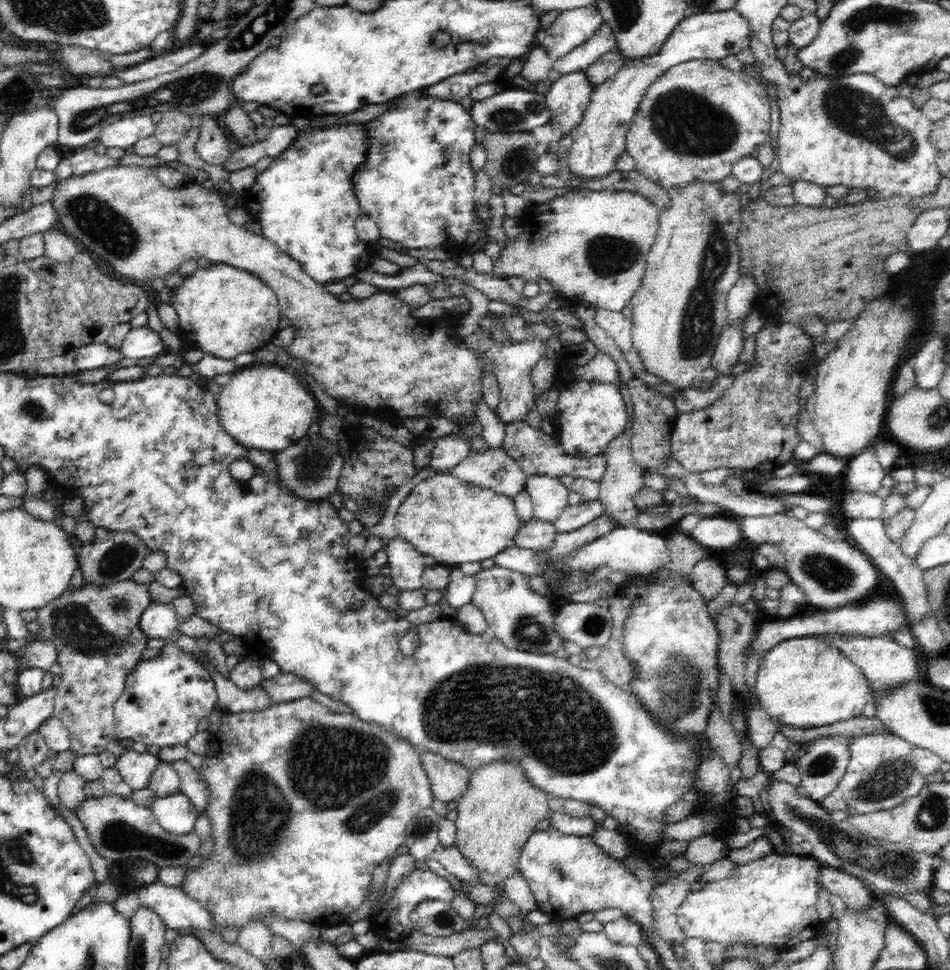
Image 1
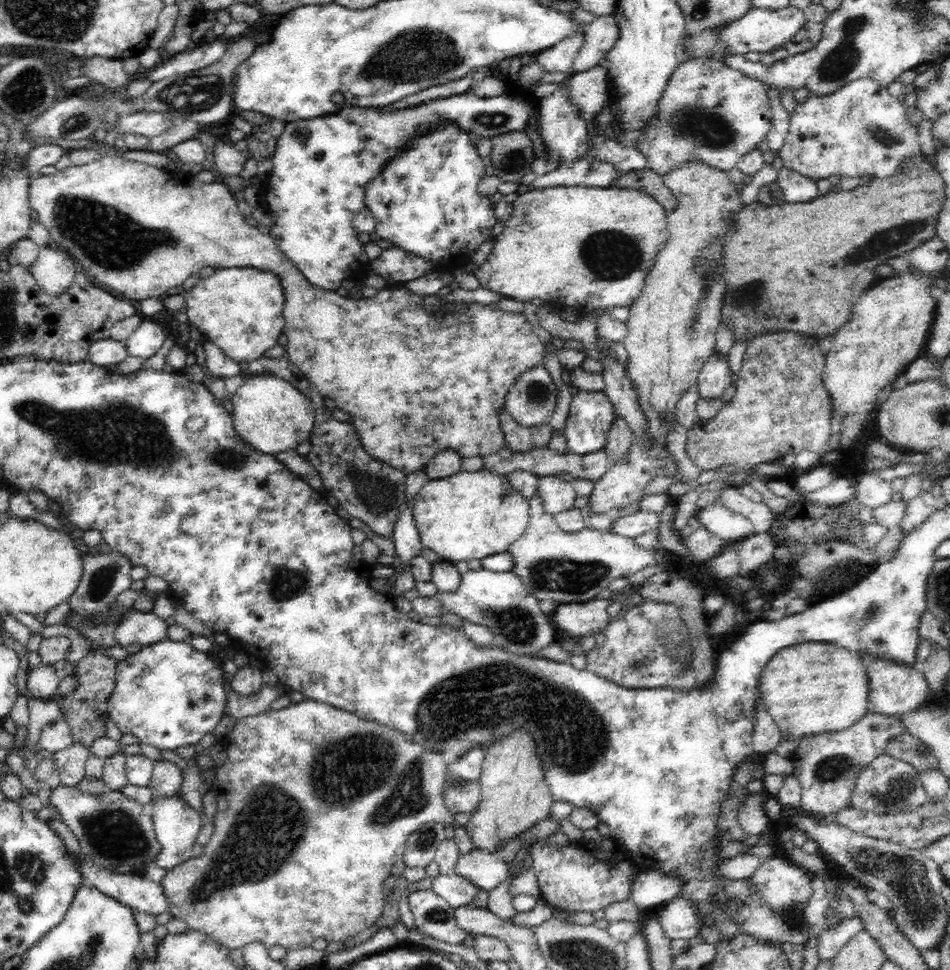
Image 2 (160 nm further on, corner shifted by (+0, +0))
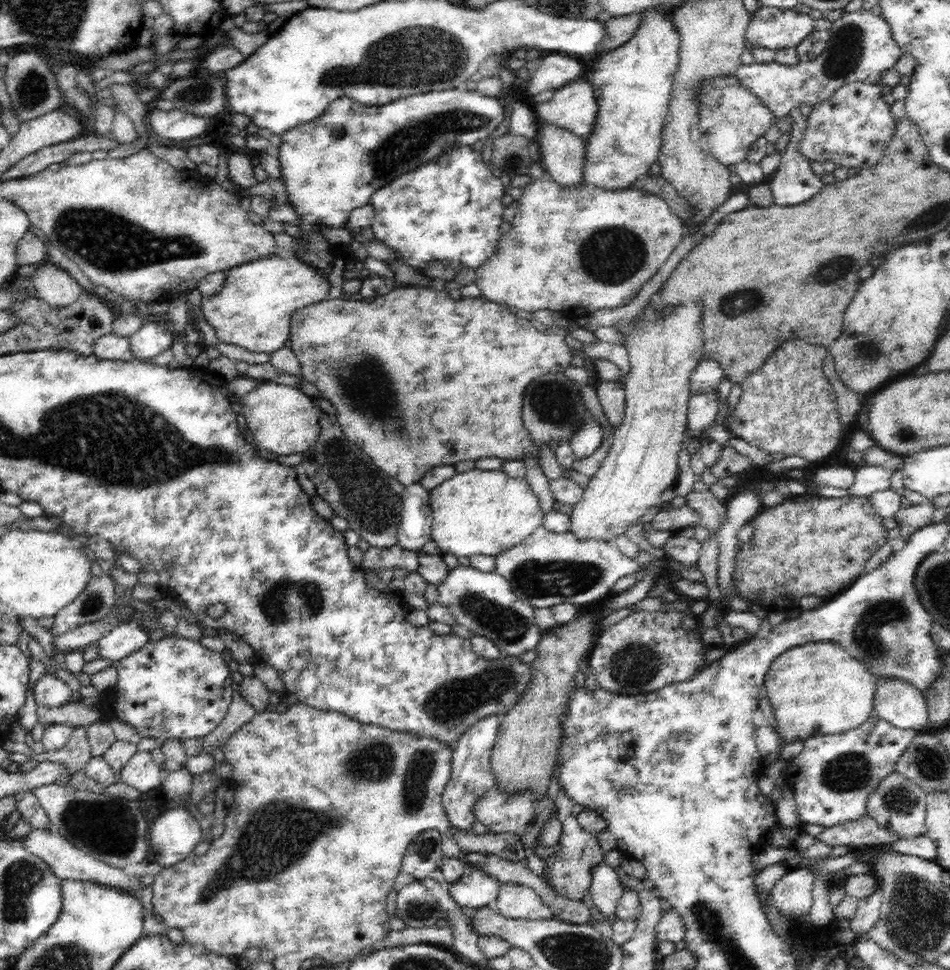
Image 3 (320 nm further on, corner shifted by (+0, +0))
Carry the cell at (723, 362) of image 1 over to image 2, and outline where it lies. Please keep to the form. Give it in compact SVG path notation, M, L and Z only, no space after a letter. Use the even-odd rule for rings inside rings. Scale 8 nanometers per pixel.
M714 352L701 368L697 378L698 397L704 400L720 399L735 378L730 374L726 356Z

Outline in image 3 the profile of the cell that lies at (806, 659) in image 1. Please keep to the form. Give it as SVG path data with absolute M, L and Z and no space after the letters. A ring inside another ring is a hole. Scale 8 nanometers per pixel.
M832 641L796 646L794 650L782 653L780 658L773 660L765 676L764 688L768 702L774 708L772 712L776 714L780 746L774 755L763 758L764 765L778 760L784 746L792 742L804 742L815 735L846 733L870 718L878 679L862 664L852 660L846 650ZM794 704L804 704L804 708L794 708Z

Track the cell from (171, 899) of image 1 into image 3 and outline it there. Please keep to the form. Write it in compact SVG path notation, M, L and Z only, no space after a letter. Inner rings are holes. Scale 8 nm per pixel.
M33 830L22 839L23 847L34 856L40 858L40 860L43 860L50 867L50 871L52 871L56 877L62 879L62 881L66 879L92 882L93 884L98 884L99 886L116 888L121 892L130 892L136 898L139 898L139 892L142 892L142 889L144 888L140 878L135 876L126 876L122 868L110 866L104 861L98 860L97 858L86 854L54 830Z

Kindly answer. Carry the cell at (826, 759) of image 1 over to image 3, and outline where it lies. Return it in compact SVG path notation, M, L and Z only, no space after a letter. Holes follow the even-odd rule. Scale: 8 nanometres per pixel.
M873 714L860 726L846 733L815 735L804 741L804 749L788 761L786 785L793 790L796 813L803 824L830 828L867 816L867 801L878 786L895 772L896 764L912 744L913 730L896 728Z

